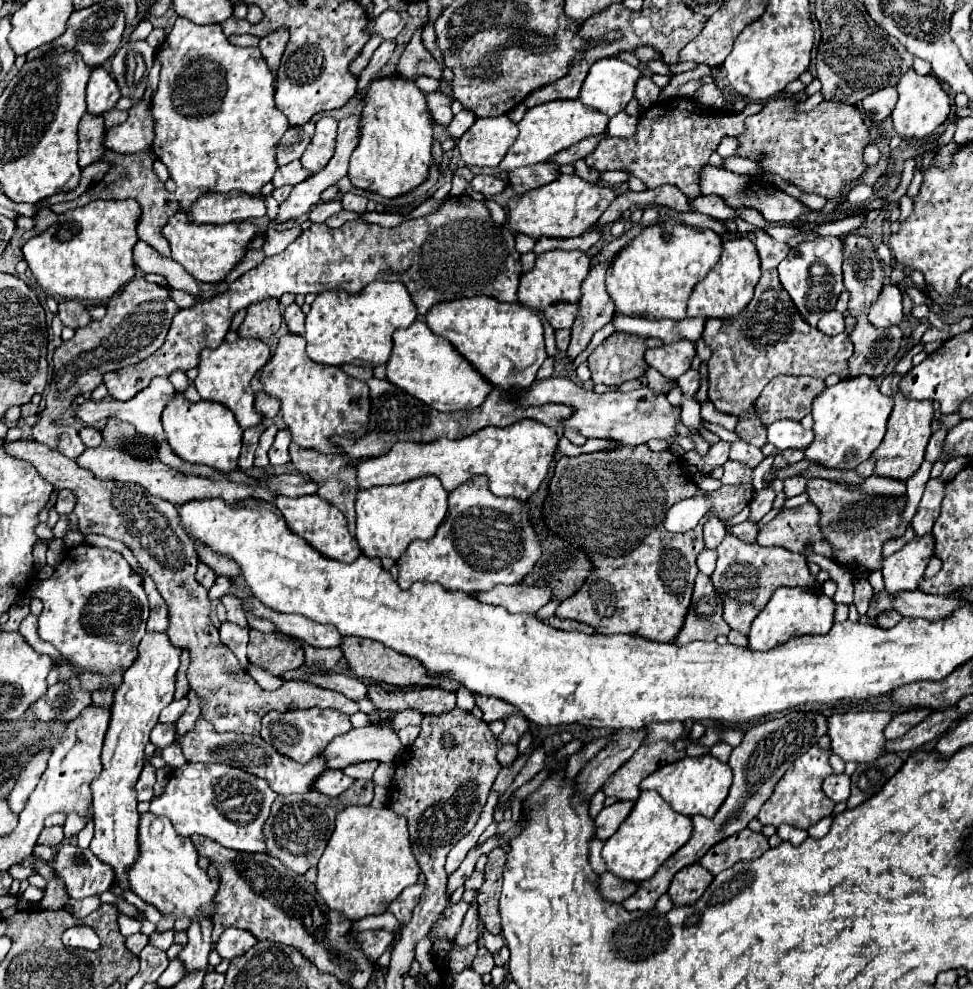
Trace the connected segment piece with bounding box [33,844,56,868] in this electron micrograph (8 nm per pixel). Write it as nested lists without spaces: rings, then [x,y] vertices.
[[[36,844],[33,849],[33,853],[39,855],[40,858],[47,862],[47,864],[52,868],[52,861],[56,853],[56,849],[54,847]]]

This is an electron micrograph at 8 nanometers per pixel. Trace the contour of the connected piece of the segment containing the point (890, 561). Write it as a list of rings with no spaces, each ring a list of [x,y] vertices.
[[[934,534],[914,536],[898,552],[884,558],[884,582],[886,590],[896,596],[902,590],[916,590],[924,576],[924,570],[934,556]]]

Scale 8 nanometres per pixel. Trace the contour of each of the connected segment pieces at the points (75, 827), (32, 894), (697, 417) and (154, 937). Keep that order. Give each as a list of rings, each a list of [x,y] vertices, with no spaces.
[[[70,814],[68,820],[66,820],[66,824],[64,824],[64,838],[66,838],[66,840],[68,840],[68,838],[74,838],[84,826],[86,826],[86,822],[84,822],[82,816]]]
[[[28,886],[28,890],[24,892],[24,896],[20,898],[20,904],[18,908],[20,910],[26,910],[28,908],[28,902],[40,902],[44,896],[44,890],[42,888],[36,888],[36,886]]]
[[[682,396],[681,406],[681,422],[689,428],[698,429],[702,421],[700,404],[695,399]]]
[[[173,930],[157,933],[154,931],[149,937],[149,943],[154,947],[166,951],[174,941]]]

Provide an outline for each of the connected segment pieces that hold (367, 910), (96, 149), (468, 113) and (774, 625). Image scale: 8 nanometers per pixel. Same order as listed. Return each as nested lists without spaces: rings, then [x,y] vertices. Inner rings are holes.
[[[348,806],[336,816],[336,830],[318,862],[316,890],[332,910],[340,910],[350,920],[360,920],[364,916],[382,914],[400,892],[418,882],[420,866],[410,850],[410,838],[406,828],[406,818],[394,814],[390,808],[372,806]]]
[[[84,114],[80,128],[78,128],[78,164],[80,168],[86,168],[102,158],[104,146],[104,120],[102,116]]]
[[[464,108],[464,110],[460,110],[460,112],[456,114],[456,118],[452,120],[452,124],[450,124],[446,130],[450,132],[450,136],[460,138],[460,136],[462,136],[474,122],[476,122],[476,114],[474,114],[472,110]]]
[[[778,588],[760,616],[752,622],[748,632],[748,648],[750,650],[772,650],[782,642],[788,642],[796,636],[806,634],[826,634],[834,624],[834,602],[822,592],[804,590],[804,588]]]

